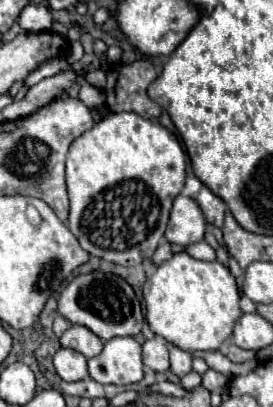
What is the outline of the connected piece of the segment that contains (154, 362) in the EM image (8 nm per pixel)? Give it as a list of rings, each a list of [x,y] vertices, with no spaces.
[[[158,336],[152,338],[152,340],[146,340],[144,346],[142,346],[142,360],[154,372],[166,372],[170,368],[166,340],[158,338]]]

